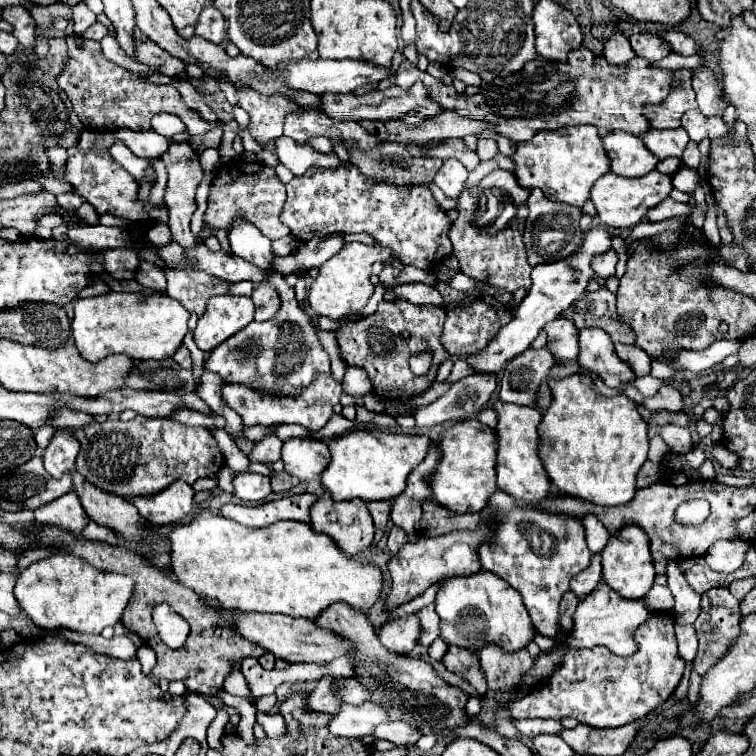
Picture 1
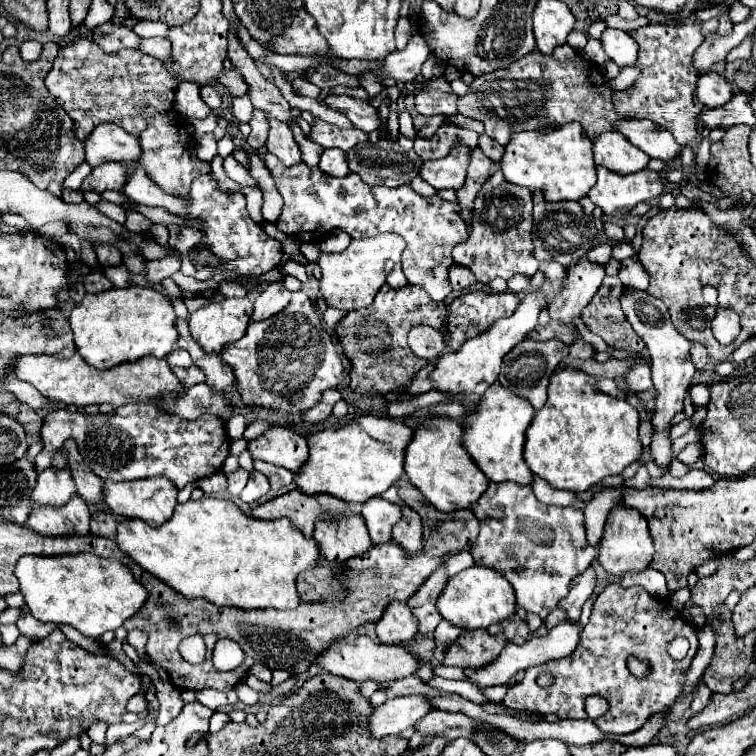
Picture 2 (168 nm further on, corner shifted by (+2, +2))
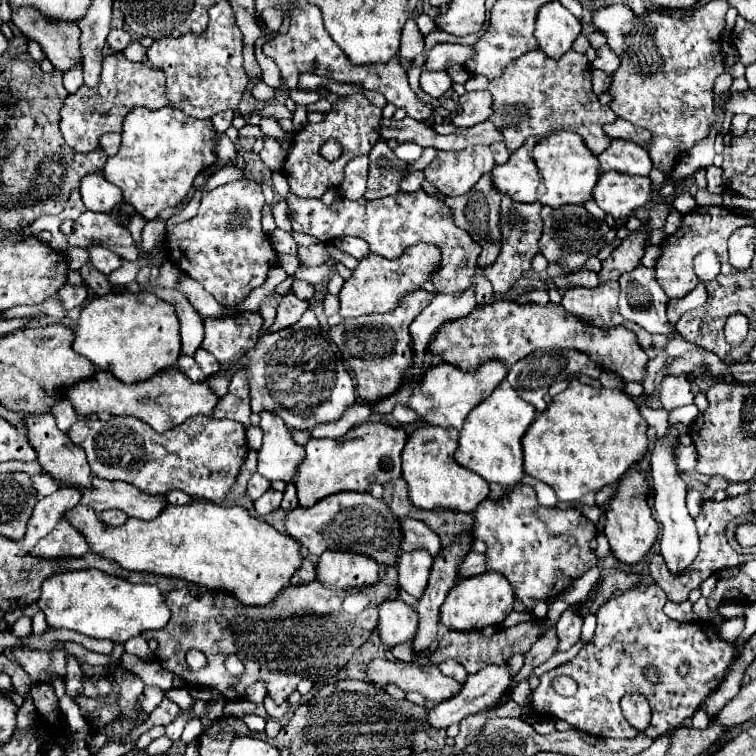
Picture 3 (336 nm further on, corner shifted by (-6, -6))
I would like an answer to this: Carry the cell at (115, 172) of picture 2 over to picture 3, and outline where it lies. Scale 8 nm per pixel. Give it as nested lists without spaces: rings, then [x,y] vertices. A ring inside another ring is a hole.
[[[90,173],[82,179],[80,185],[82,201],[86,209],[98,211],[98,213],[110,213],[110,209],[122,201],[122,191],[114,183],[108,183],[100,173]]]

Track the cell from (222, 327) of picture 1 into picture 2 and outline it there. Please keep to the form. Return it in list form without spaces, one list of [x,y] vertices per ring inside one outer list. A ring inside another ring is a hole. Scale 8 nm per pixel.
[[[248,297],[242,299],[224,299],[220,303],[210,303],[204,309],[190,315],[190,335],[192,339],[202,347],[204,353],[220,353],[226,343],[232,343],[240,337],[244,337],[246,327],[252,317],[252,301]]]

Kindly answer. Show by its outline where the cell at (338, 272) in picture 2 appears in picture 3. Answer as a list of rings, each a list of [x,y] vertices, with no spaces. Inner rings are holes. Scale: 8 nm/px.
[[[416,243],[412,247],[406,247],[404,253],[396,259],[384,259],[374,253],[366,255],[352,271],[352,277],[344,281],[344,287],[338,295],[340,315],[358,317],[366,313],[388,313],[396,309],[398,299],[410,291],[420,289],[420,283],[424,283],[430,277],[430,273],[438,267],[438,263],[440,263],[440,251],[428,243]]]

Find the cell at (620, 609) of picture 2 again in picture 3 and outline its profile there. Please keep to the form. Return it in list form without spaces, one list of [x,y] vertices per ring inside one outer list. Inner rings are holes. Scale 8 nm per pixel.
[[[656,585],[636,587],[608,599],[598,611],[598,625],[592,641],[568,663],[540,677],[540,685],[532,691],[530,711],[534,717],[554,717],[566,721],[574,729],[586,731],[594,737],[632,739],[640,731],[634,729],[622,715],[620,699],[626,693],[640,693],[648,699],[652,709],[650,725],[642,731],[656,739],[694,715],[706,695],[710,695],[726,675],[732,659],[738,655],[736,647],[722,641],[712,623],[680,623],[664,615],[662,607],[666,593]],[[688,663],[690,669],[684,677],[678,675],[678,665]],[[656,665],[662,673],[660,683],[652,685],[644,679],[642,667]],[[556,675],[568,675],[578,683],[574,697],[560,697],[552,691],[550,683]]]

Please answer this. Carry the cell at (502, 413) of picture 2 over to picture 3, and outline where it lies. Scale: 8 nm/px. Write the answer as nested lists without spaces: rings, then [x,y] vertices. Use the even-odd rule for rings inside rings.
[[[508,381],[502,385],[478,407],[468,413],[464,427],[460,431],[460,441],[456,449],[456,461],[478,473],[488,483],[498,483],[502,487],[514,487],[522,481],[524,473],[524,453],[522,437],[536,419],[536,409],[530,403],[524,403]]]

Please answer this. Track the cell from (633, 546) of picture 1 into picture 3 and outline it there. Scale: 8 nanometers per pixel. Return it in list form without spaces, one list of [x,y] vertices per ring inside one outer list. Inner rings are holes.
[[[630,469],[628,473],[624,473],[624,477],[618,483],[616,493],[606,503],[604,533],[608,537],[610,551],[612,551],[614,559],[618,559],[620,563],[636,565],[638,561],[642,561],[642,557],[652,549],[652,545],[660,533],[660,527],[652,517],[652,511],[650,511],[646,497],[648,497],[648,485],[646,485],[644,475],[636,469]]]

